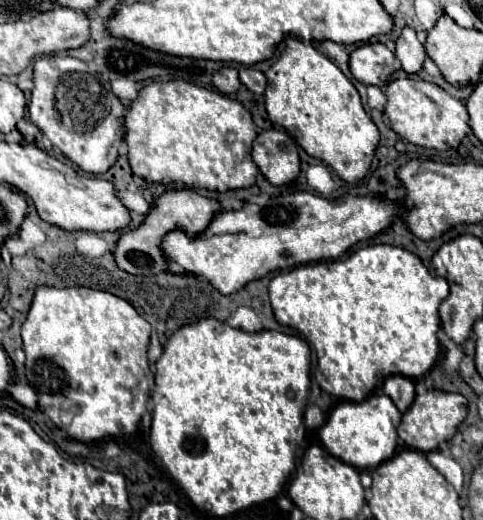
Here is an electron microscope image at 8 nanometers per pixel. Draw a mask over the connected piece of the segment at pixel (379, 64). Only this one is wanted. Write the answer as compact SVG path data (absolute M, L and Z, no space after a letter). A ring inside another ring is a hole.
M367 42L351 52L349 68L351 74L365 86L385 86L389 82L389 76L393 74L393 62L395 54L379 42Z

